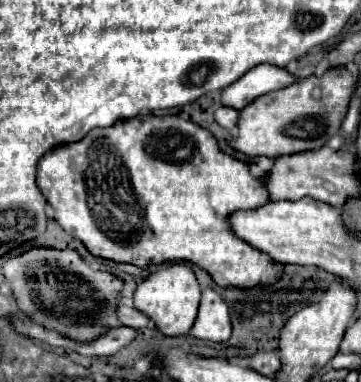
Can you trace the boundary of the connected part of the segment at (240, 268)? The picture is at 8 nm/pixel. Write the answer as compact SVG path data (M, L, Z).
M140 115L132 121L118 121L116 125L108 127L108 129L92 129L82 141L72 143L72 145L64 145L58 147L50 153L46 153L40 163L38 163L38 189L42 191L42 195L48 199L48 203L54 209L54 217L60 223L60 227L70 233L72 237L80 239L86 249L90 251L90 255L94 257L102 257L102 259L110 259L116 263L132 263L136 267L148 267L148 265L160 265L160 263L174 263L174 261L188 261L192 265L198 265L200 269L204 269L216 285L222 287L240 287L240 289L248 289L248 287L258 287L258 285L272 285L280 273L284 273L284 265L276 263L272 257L268 257L266 253L254 249L252 245L248 245L244 239L236 237L228 217L234 211L248 211L248 209L256 209L262 207L270 201L268 197L268 189L264 185L262 179L254 177L250 171L250 165L244 161L238 161L234 157L230 157L228 153L220 151L216 139L212 137L210 131L202 129L200 125L196 125L194 121L184 121L178 115L166 115L166 117L156 117L156 115Z

